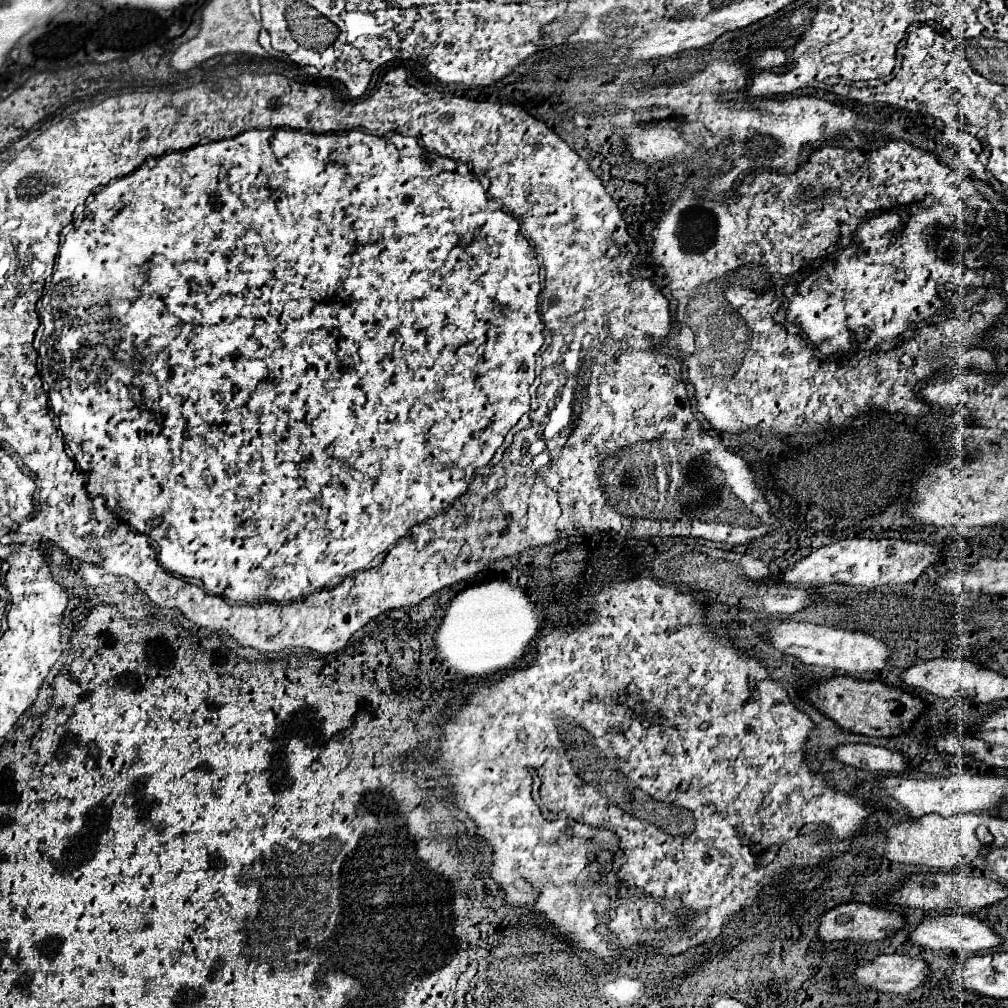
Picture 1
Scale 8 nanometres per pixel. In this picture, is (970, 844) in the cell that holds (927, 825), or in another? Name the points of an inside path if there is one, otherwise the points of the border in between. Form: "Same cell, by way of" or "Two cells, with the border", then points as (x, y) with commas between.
Same cell, by way of (960, 823)

